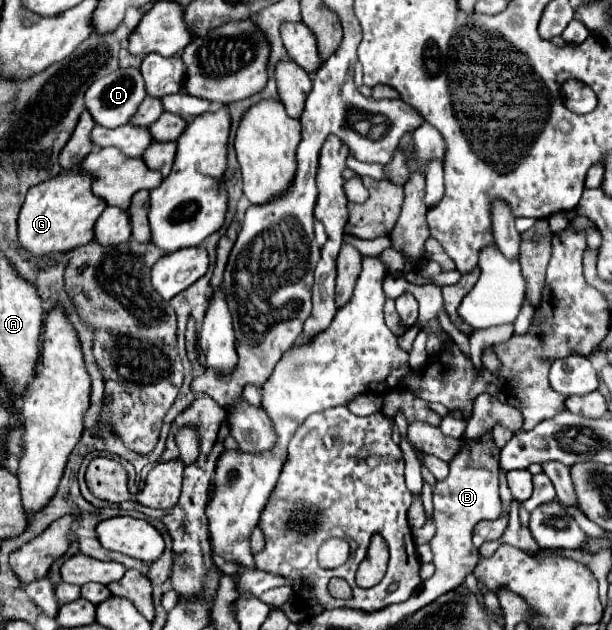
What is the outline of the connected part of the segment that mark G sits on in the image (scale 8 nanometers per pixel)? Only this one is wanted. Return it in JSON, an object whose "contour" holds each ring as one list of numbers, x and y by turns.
{"contour":[[70,170,58,174,38,186,28,190,26,202,18,218,18,238,20,244,36,254,58,254,68,252,76,246,84,246,94,240,94,224,106,208,106,202,92,192,92,174,86,170]]}

